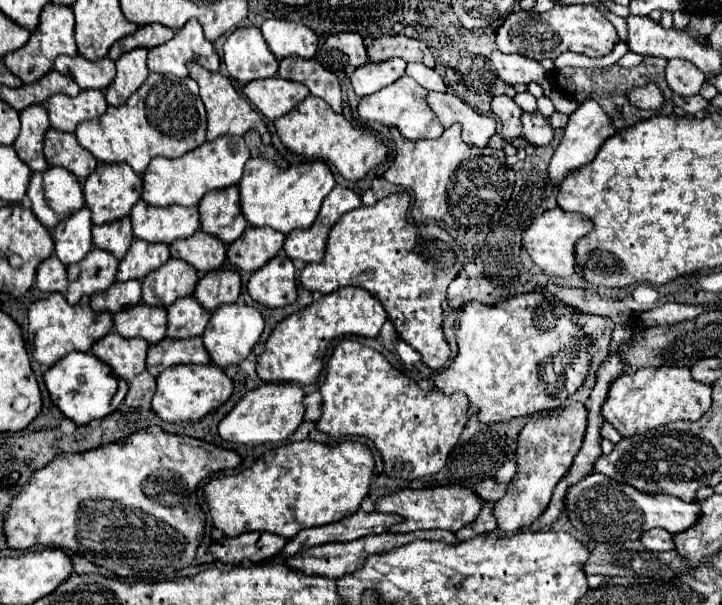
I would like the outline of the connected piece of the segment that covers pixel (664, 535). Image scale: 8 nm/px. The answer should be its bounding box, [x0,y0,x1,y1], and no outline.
[641,528,673,552]

